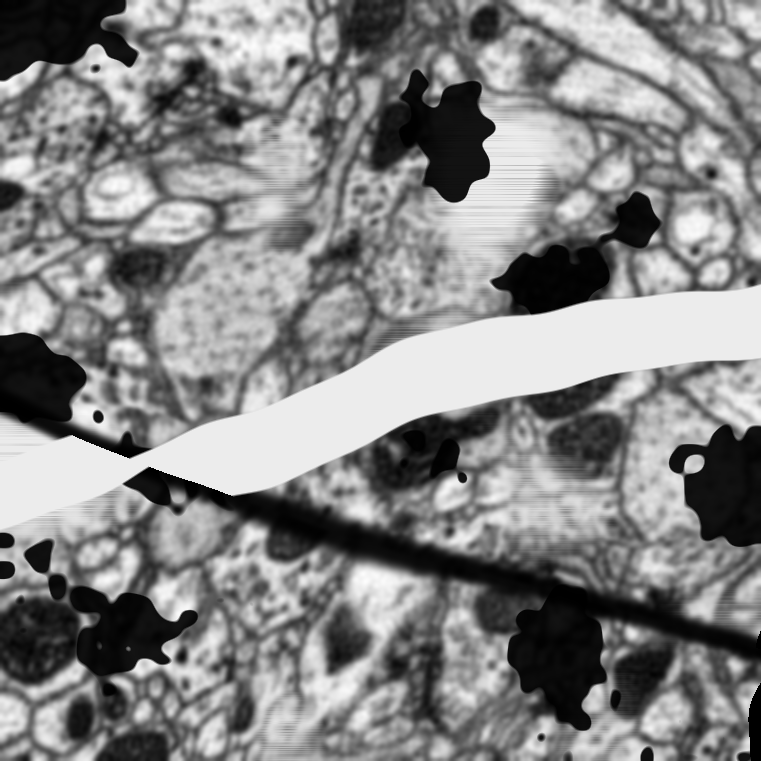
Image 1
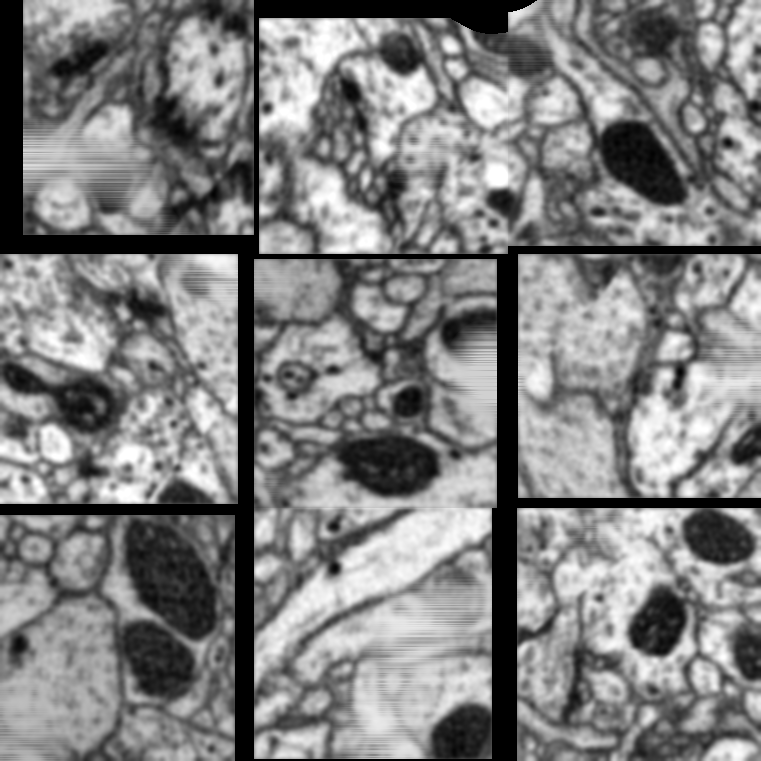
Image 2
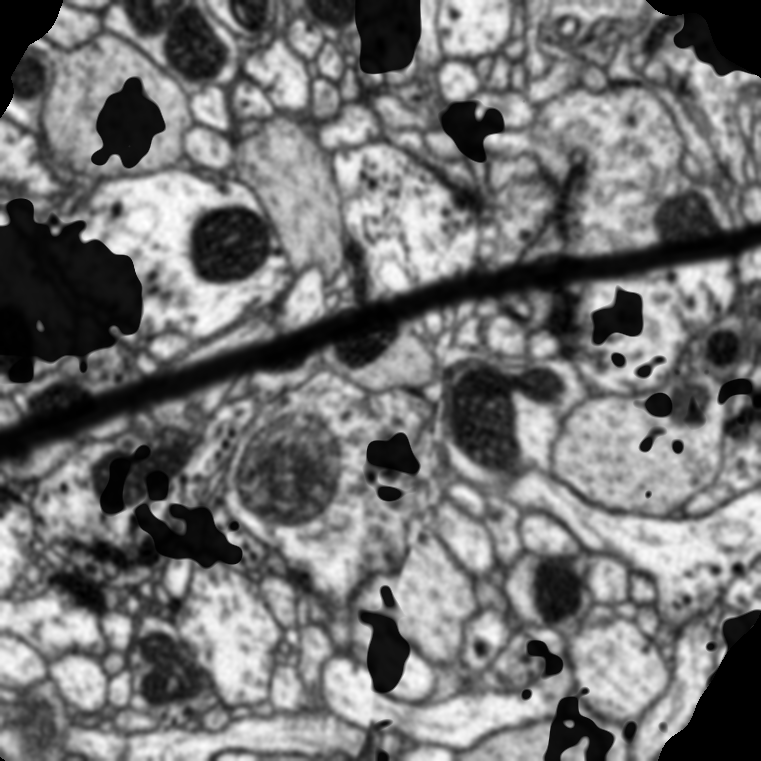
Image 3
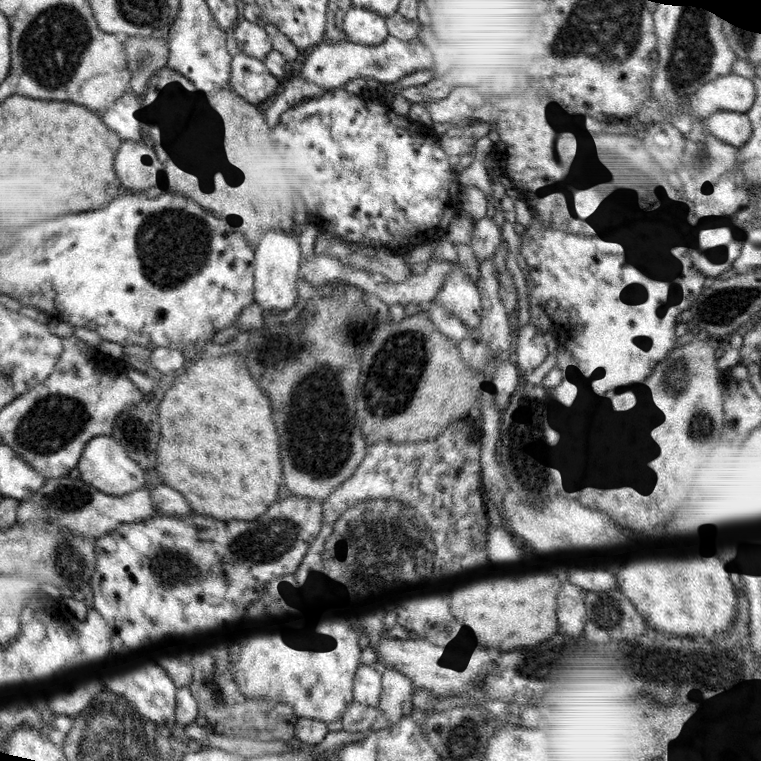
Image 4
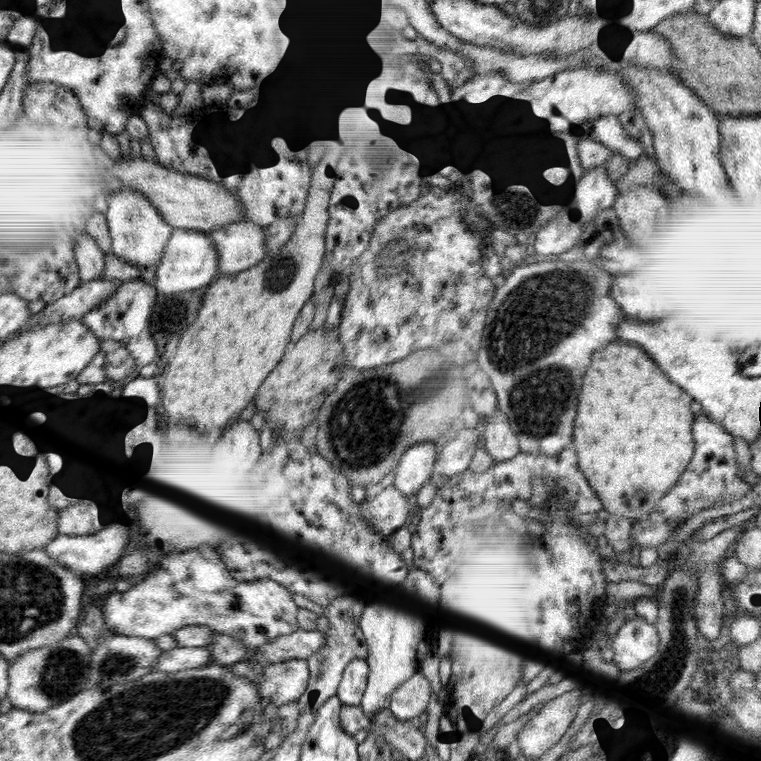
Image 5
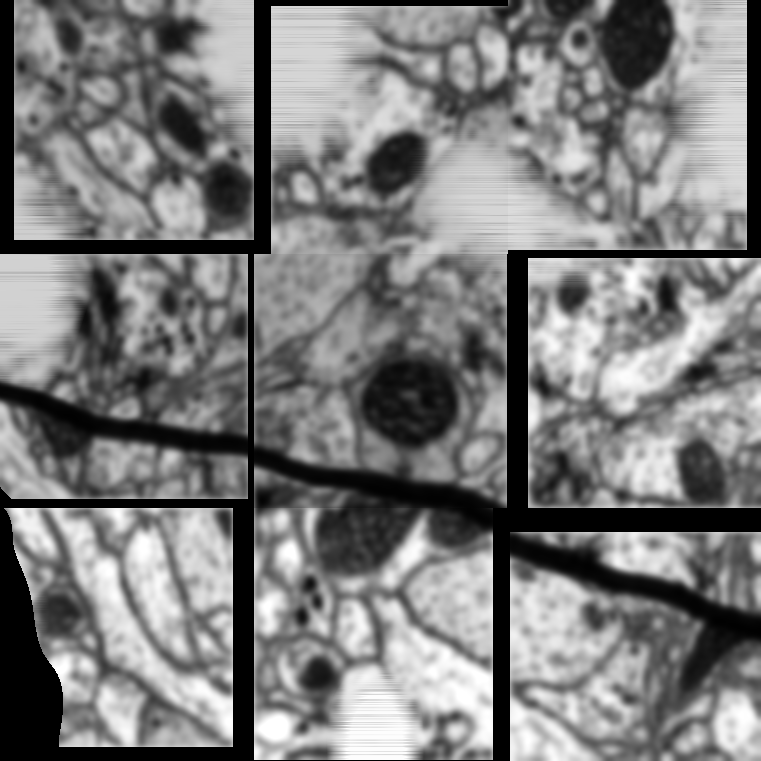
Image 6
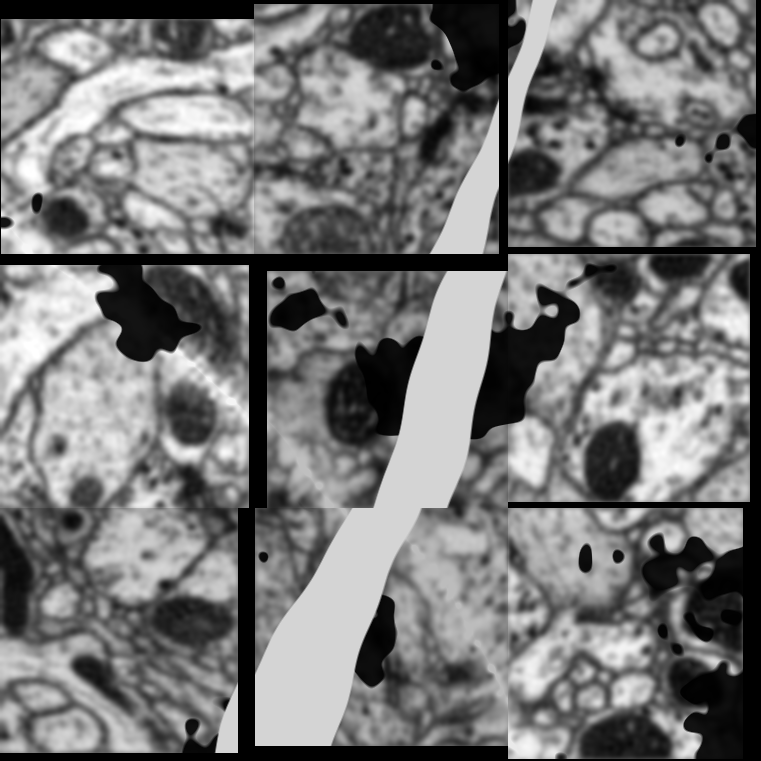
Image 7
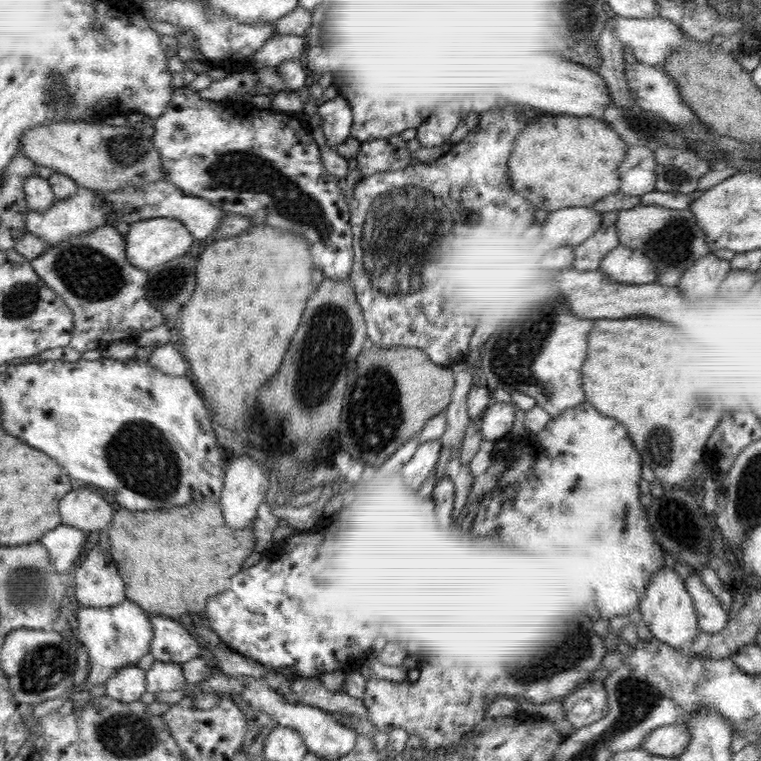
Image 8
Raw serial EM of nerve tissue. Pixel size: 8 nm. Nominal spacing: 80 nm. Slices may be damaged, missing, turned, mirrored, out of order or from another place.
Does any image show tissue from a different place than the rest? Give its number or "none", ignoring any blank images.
none

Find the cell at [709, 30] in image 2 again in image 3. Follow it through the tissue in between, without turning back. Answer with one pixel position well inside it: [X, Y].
[118, 629]

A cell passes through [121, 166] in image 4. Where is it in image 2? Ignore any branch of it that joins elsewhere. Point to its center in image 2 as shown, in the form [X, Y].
[403, 290]

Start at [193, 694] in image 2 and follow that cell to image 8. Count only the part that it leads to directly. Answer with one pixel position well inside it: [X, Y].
[495, 422]

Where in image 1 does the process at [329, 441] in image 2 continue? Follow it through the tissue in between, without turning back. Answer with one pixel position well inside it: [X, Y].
[190, 717]

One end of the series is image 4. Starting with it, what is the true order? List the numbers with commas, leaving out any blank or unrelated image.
4, 8, 3, 7, 6, 5, 1, 2

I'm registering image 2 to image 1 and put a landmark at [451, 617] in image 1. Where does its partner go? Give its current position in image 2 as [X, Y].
[573, 622]

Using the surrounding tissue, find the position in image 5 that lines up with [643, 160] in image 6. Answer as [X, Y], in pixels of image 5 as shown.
[297, 675]

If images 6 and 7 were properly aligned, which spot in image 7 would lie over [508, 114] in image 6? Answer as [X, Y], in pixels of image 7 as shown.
[589, 610]

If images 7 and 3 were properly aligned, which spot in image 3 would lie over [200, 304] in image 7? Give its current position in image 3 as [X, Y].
[466, 431]

